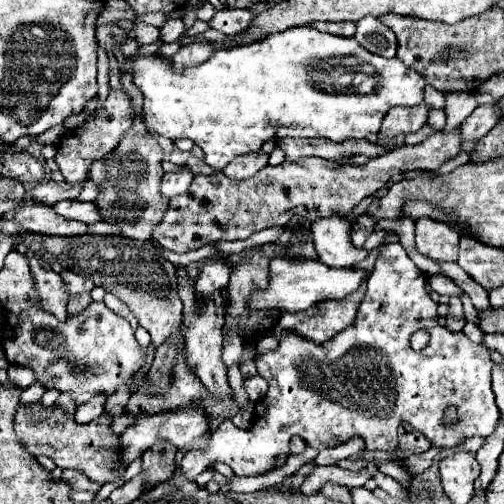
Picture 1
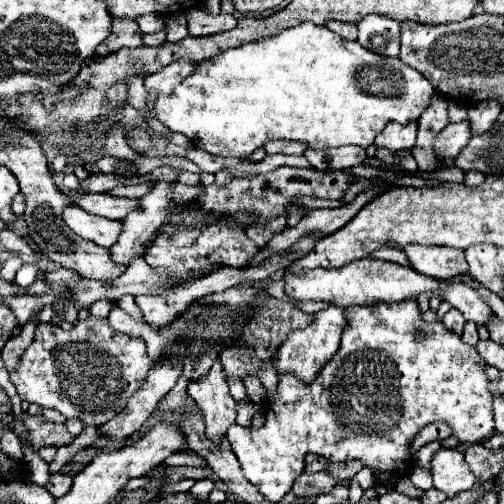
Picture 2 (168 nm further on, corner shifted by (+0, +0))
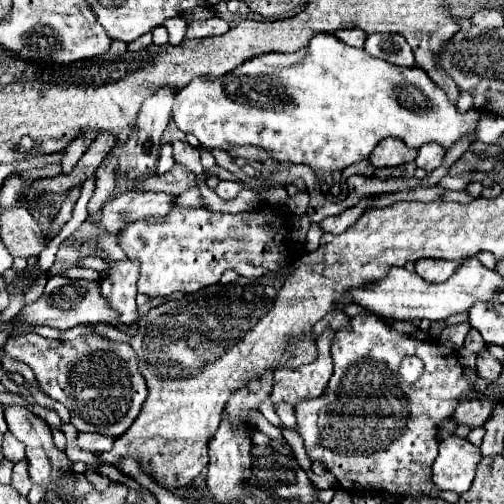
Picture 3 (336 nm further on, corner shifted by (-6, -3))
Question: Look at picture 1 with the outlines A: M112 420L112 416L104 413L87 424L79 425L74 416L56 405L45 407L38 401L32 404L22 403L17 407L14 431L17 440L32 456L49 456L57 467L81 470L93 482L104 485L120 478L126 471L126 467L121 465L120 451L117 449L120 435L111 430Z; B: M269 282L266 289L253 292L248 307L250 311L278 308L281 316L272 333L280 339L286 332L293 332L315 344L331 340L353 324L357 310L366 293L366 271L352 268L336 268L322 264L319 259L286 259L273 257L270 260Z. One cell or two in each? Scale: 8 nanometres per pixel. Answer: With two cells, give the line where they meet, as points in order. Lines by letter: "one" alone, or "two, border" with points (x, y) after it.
A: one
B: two, border (364, 283), (338, 299), (319, 300), (301, 311), (281, 311)

